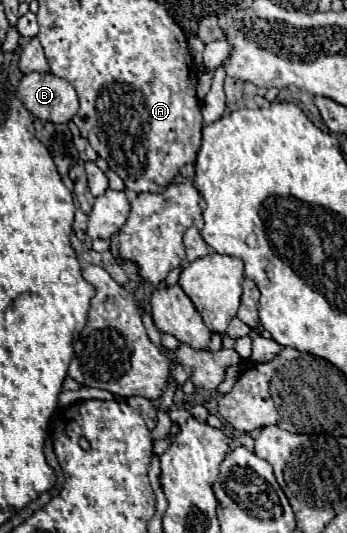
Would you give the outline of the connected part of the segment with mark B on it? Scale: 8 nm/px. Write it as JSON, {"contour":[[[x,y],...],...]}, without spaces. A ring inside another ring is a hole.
{"contour":[[[26,73],[18,85],[18,97],[40,121],[68,123],[78,111],[74,87],[52,73]]]}

